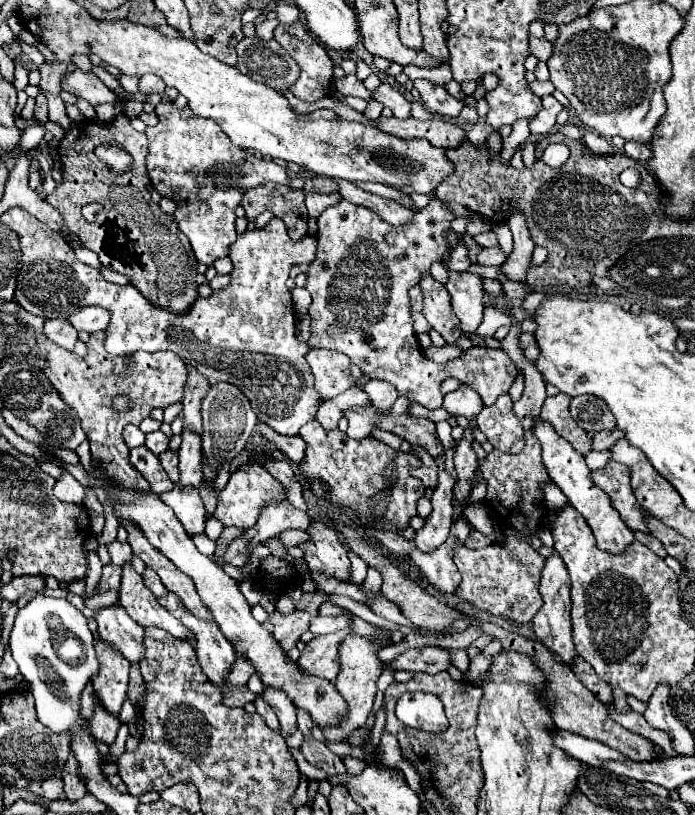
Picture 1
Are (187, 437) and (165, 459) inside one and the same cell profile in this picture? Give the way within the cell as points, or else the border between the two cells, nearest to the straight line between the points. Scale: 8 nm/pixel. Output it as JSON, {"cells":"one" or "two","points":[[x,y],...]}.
{"cells":"two","points":[[175,483],[177,483],[180,477],[180,471],[178,470],[179,458],[177,452]]}

